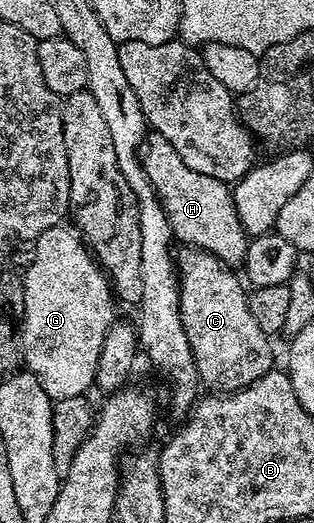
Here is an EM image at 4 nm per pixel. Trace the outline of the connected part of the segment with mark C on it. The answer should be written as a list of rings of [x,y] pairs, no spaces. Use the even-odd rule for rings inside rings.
[[[193,247],[183,250],[176,257],[180,317],[192,347],[201,388],[214,395],[239,393],[275,368],[271,338],[252,319],[243,278],[239,274],[238,278],[231,266],[208,251]]]

